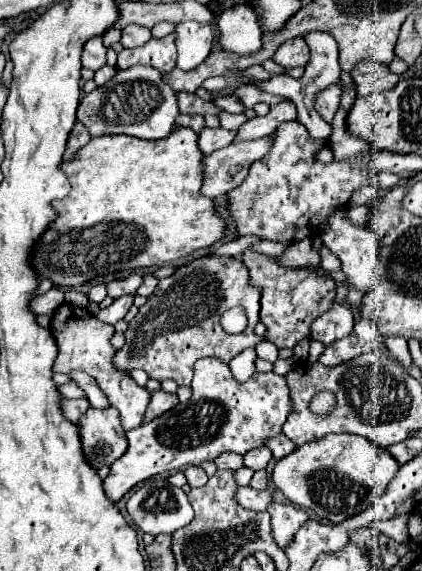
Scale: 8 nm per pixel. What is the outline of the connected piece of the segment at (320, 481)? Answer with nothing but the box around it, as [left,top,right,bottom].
[273,434,399,524]

